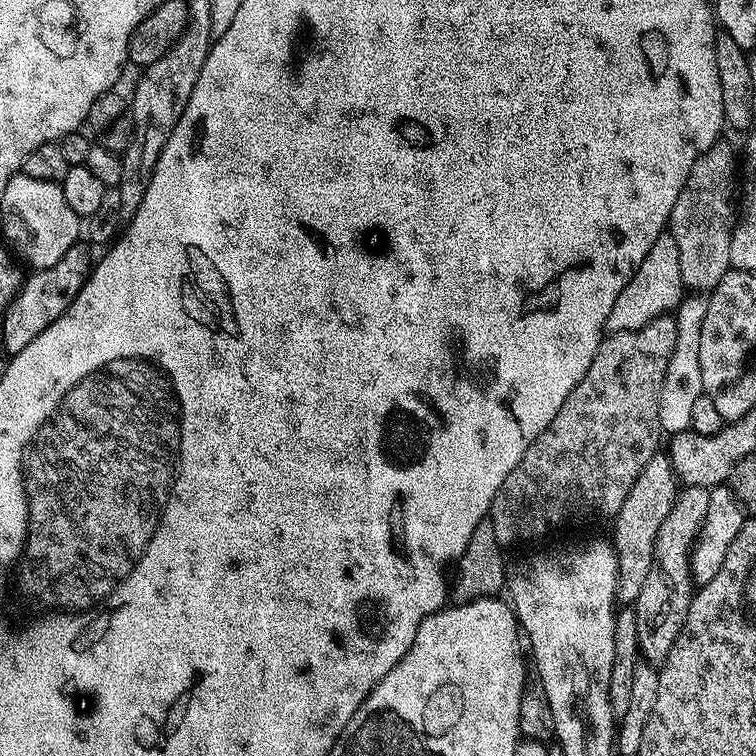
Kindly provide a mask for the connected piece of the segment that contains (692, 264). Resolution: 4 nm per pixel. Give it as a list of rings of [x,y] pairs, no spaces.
[[[717,142],[701,152],[700,157],[694,162],[694,166],[682,186],[682,190],[678,194],[678,202],[674,202],[674,210],[668,219],[667,231],[674,238],[674,242],[678,242],[678,266],[682,266],[682,282],[684,283],[685,289],[692,294],[711,293],[712,289],[718,286],[718,282],[722,282],[722,278],[732,268],[732,263],[730,262],[730,242],[732,241],[732,231],[738,223],[738,208],[736,212],[736,152],[730,145],[724,143],[725,142]]]

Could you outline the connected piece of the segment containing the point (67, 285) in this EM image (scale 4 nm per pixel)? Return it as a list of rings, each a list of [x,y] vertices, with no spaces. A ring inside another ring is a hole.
[[[76,243],[54,262],[54,266],[41,268],[31,273],[32,277],[25,279],[21,283],[20,291],[12,299],[8,306],[8,311],[3,315],[4,320],[4,348],[8,354],[15,354],[26,350],[46,326],[54,323],[60,315],[78,298],[82,286],[88,281],[88,275],[92,273],[94,267],[94,256],[87,252],[89,249],[83,243]]]

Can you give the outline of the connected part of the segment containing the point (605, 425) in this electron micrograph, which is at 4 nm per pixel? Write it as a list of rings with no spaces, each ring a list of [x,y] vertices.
[[[669,314],[654,318],[638,330],[608,332],[600,341],[598,354],[594,354],[594,362],[590,362],[590,370],[586,370],[586,374],[582,374],[582,382],[578,382],[578,386],[574,386],[574,390],[570,390],[566,402],[562,402],[562,410],[558,410],[558,414],[554,414],[554,422],[550,422],[550,426],[546,426],[546,430],[542,430],[542,434],[538,434],[538,438],[534,438],[534,442],[528,447],[526,454],[522,454],[518,466],[514,466],[514,470],[510,470],[510,474],[506,474],[506,482],[502,482],[498,494],[494,494],[490,519],[494,538],[501,549],[509,550],[508,548],[514,547],[515,544],[532,544],[535,540],[540,540],[543,536],[558,531],[559,528],[580,528],[583,524],[596,524],[599,520],[611,521],[618,514],[618,510],[622,510],[622,502],[626,502],[626,494],[630,494],[630,486],[634,486],[634,482],[638,478],[638,474],[642,474],[646,462],[650,462],[650,458],[657,455],[659,449],[656,447],[659,446],[660,439],[662,439],[658,418],[662,378],[666,378],[666,366],[670,354],[674,352],[674,338],[677,336],[676,317]]]

